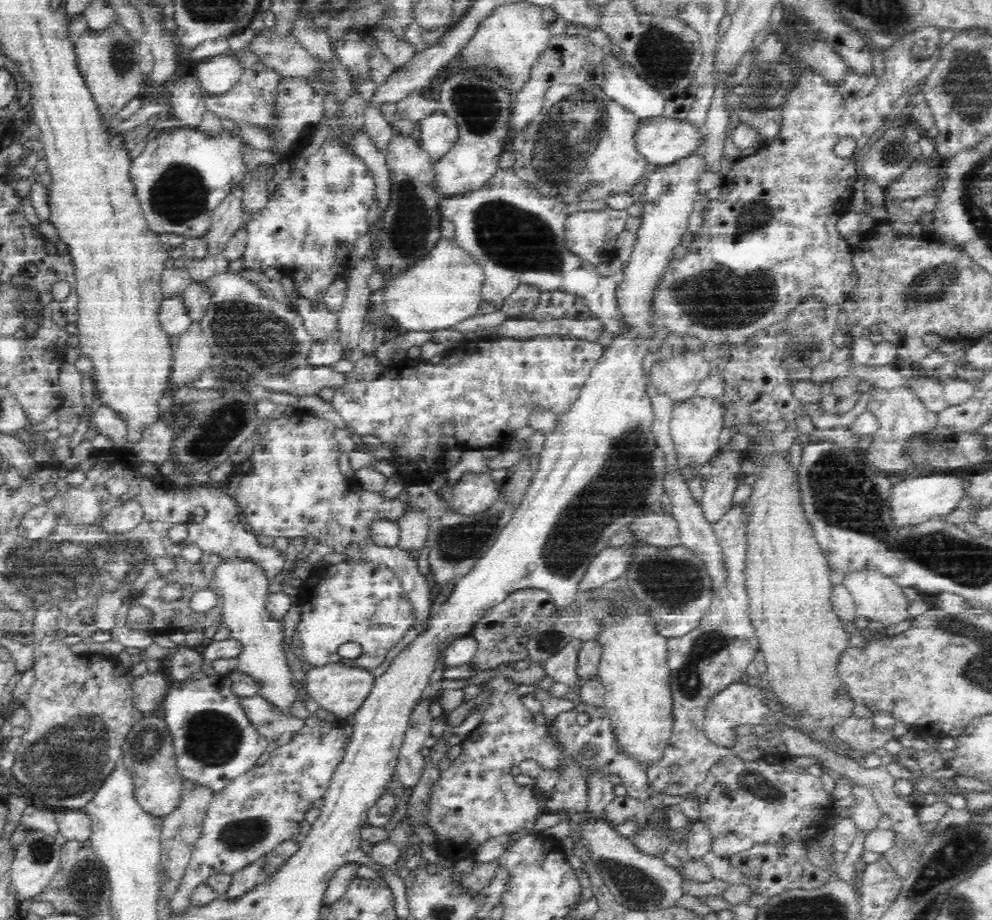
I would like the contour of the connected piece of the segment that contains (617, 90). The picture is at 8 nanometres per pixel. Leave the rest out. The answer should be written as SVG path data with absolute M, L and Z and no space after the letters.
M606 59L610 68L603 89L611 99L641 120L666 114L666 96L636 76L628 62L623 68L619 62Z

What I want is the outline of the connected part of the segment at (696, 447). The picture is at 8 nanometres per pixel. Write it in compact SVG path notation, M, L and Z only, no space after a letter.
M694 395L673 406L669 430L676 451L676 463L682 469L682 473L688 477L688 482L699 475L698 472L703 464L711 463L718 456L721 451L718 435L724 425L722 407L718 399L712 400Z

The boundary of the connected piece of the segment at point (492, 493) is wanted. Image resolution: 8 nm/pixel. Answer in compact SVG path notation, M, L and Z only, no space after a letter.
M463 475L453 486L450 510L464 517L480 516L498 502L501 492L502 486L498 486L490 475Z

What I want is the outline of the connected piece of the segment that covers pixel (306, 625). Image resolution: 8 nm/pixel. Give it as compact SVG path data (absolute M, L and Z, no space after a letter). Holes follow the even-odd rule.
M342 561L326 565L324 574L312 581L312 585L312 597L302 604L300 621L291 637L292 644L302 650L302 661L312 665L342 661L370 671L384 662L388 652L414 626L414 604L400 578L384 564L362 565L355 569ZM345 642L360 644L361 656L342 658L338 647Z

